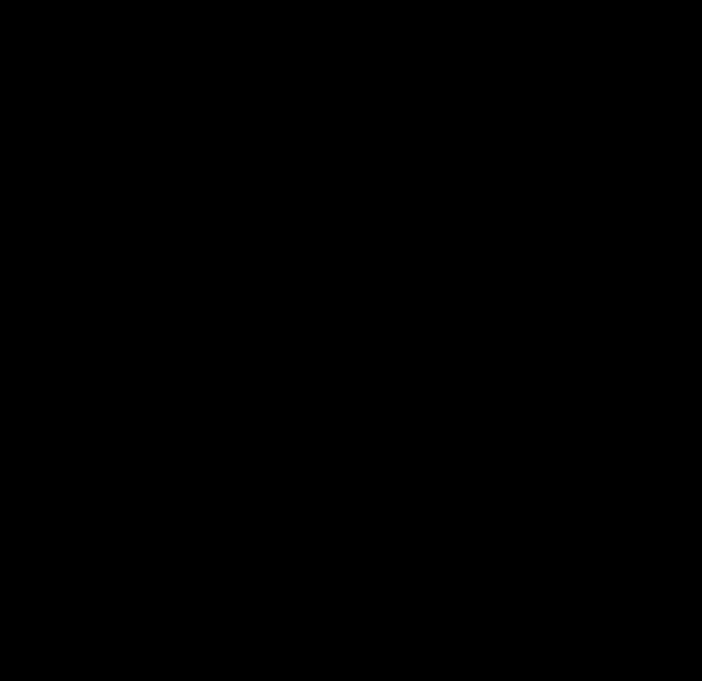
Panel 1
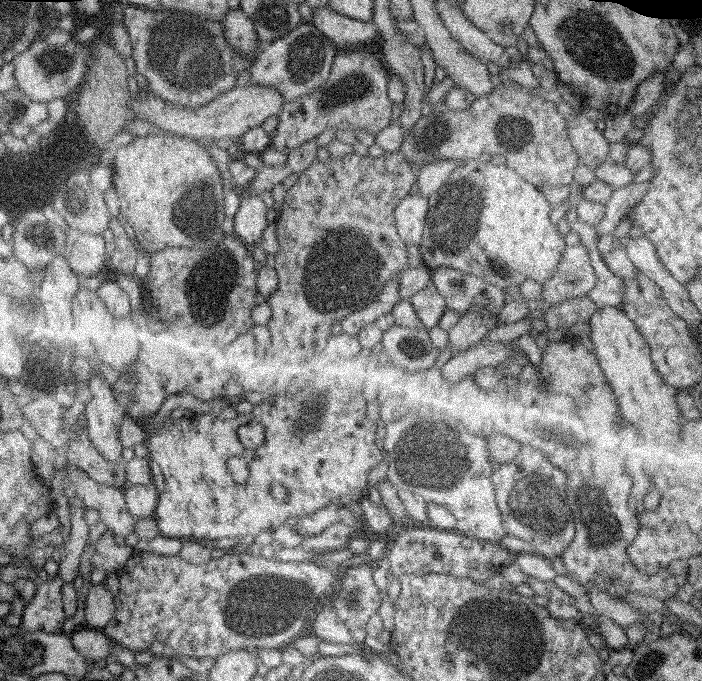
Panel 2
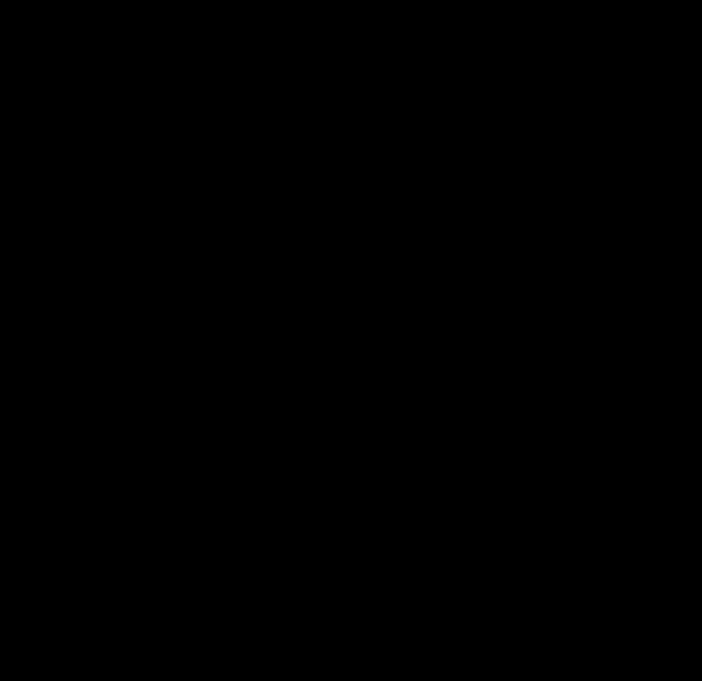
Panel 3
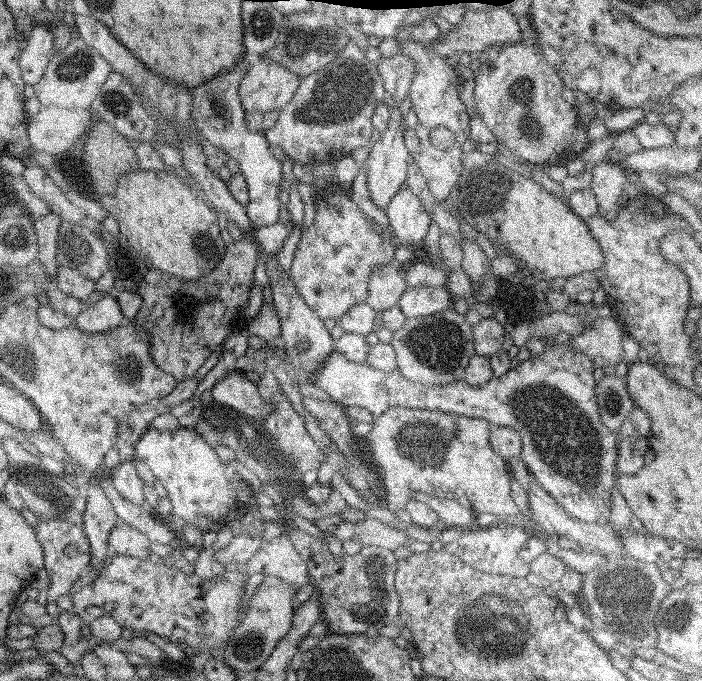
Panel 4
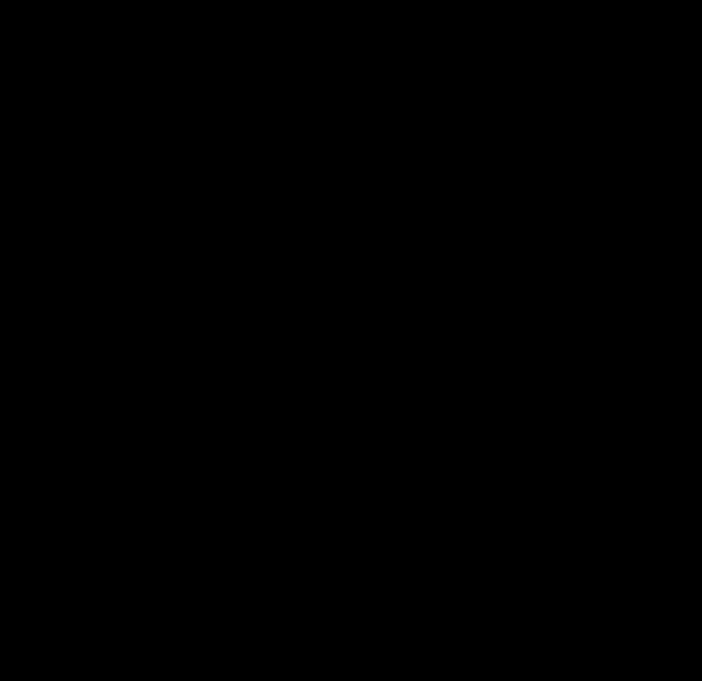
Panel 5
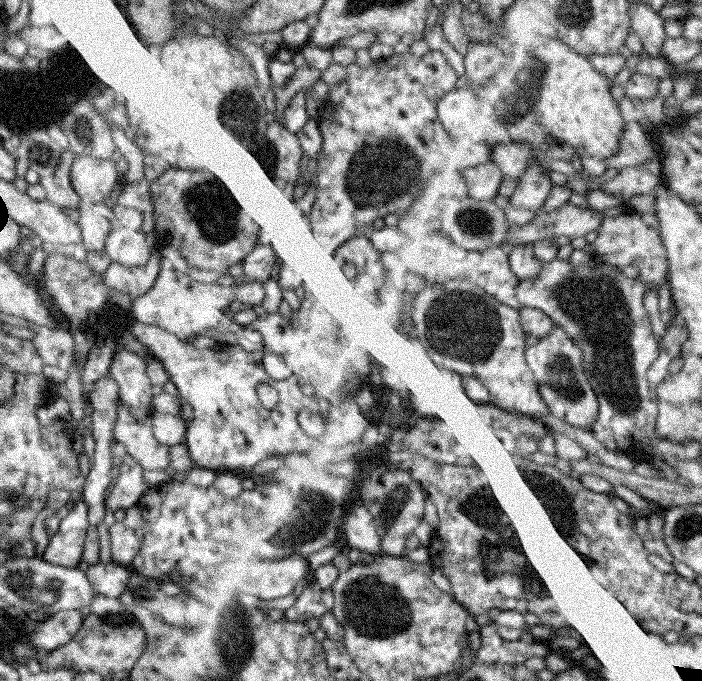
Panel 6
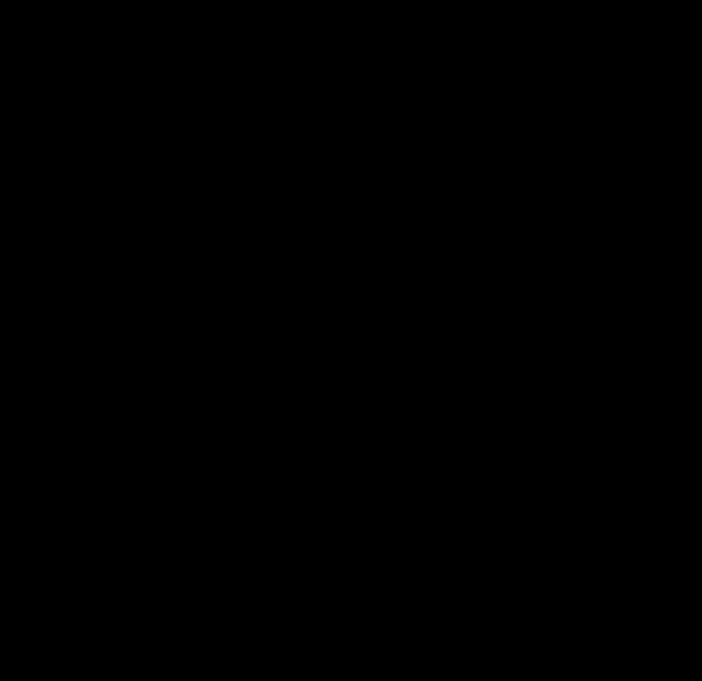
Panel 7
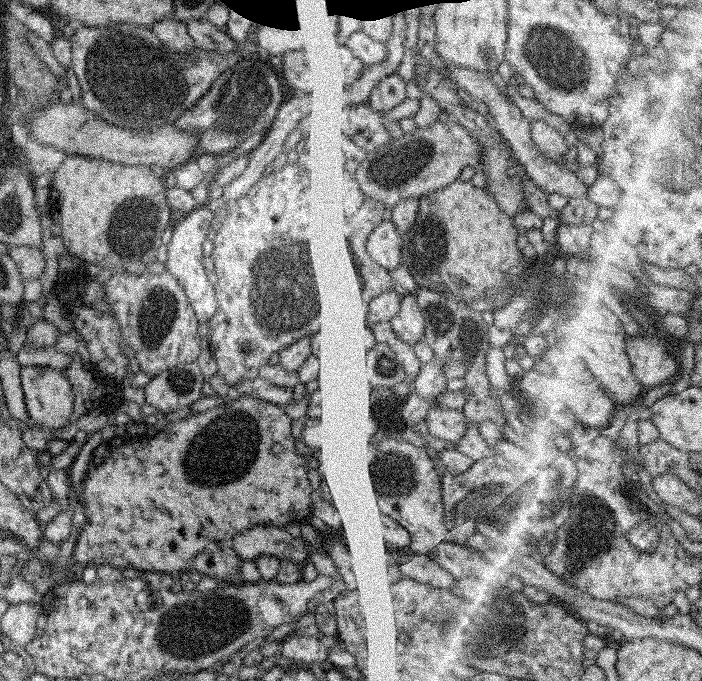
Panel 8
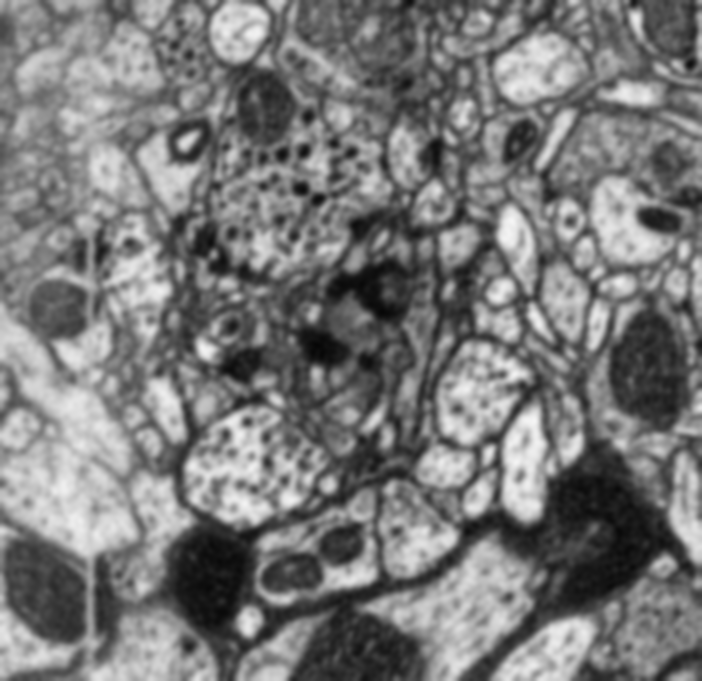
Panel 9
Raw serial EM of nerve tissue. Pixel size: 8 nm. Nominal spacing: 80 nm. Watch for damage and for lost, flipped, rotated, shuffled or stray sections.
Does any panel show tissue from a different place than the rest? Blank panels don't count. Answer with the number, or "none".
9

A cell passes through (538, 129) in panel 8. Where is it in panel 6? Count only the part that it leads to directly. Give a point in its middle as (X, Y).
(645, 23)

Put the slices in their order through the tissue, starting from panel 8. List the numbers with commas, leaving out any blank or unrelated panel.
8, 2, 6, 4

